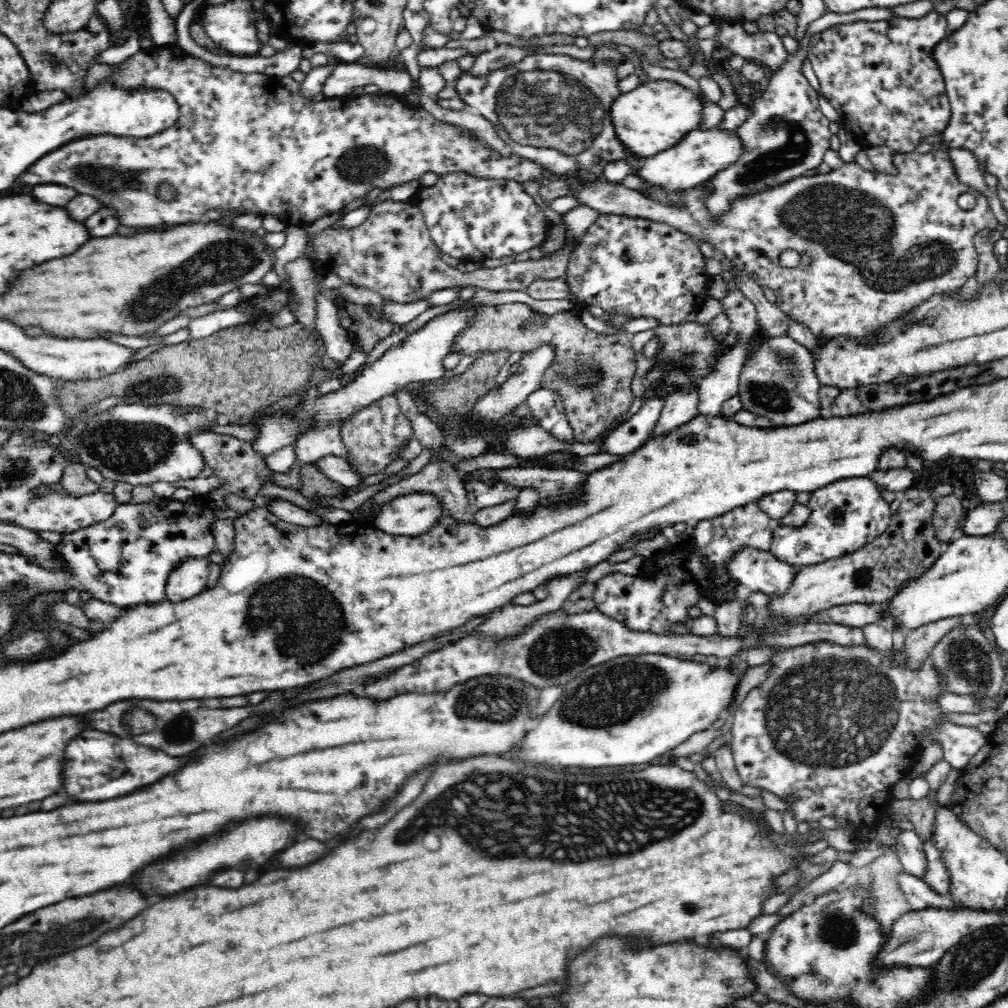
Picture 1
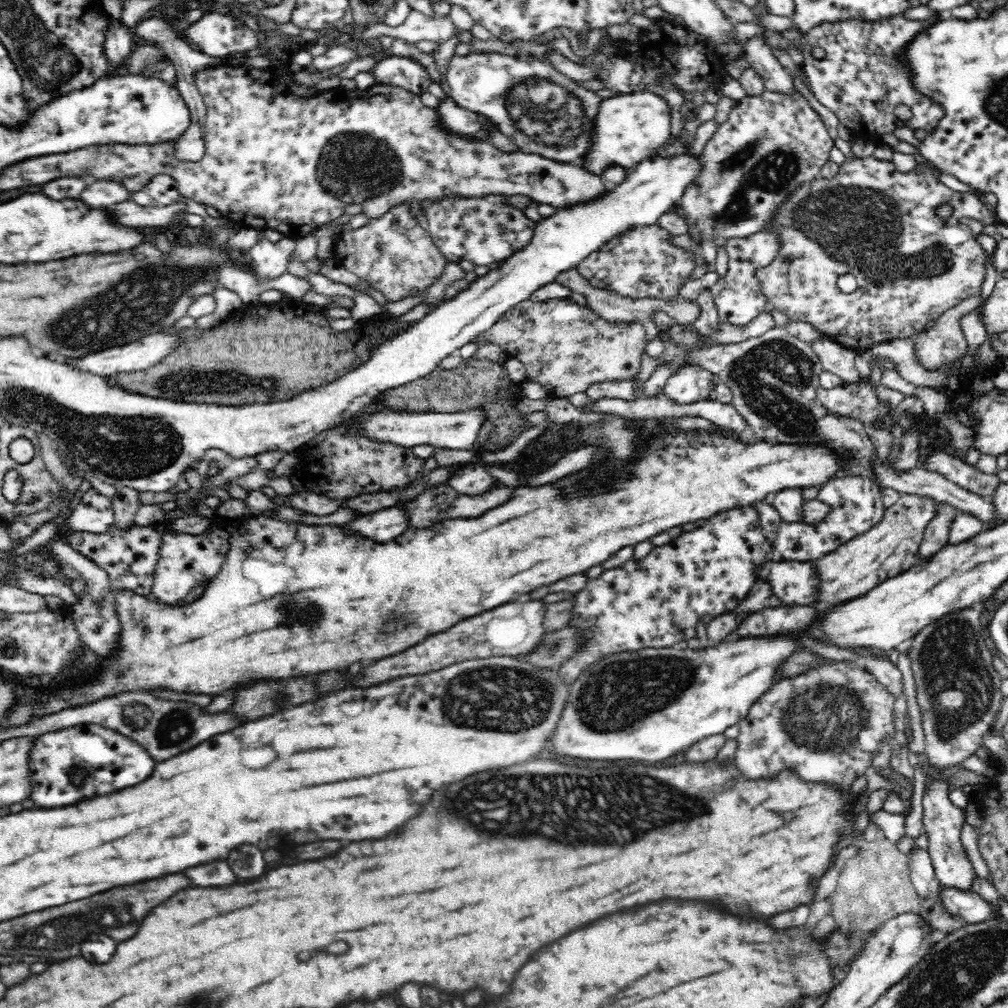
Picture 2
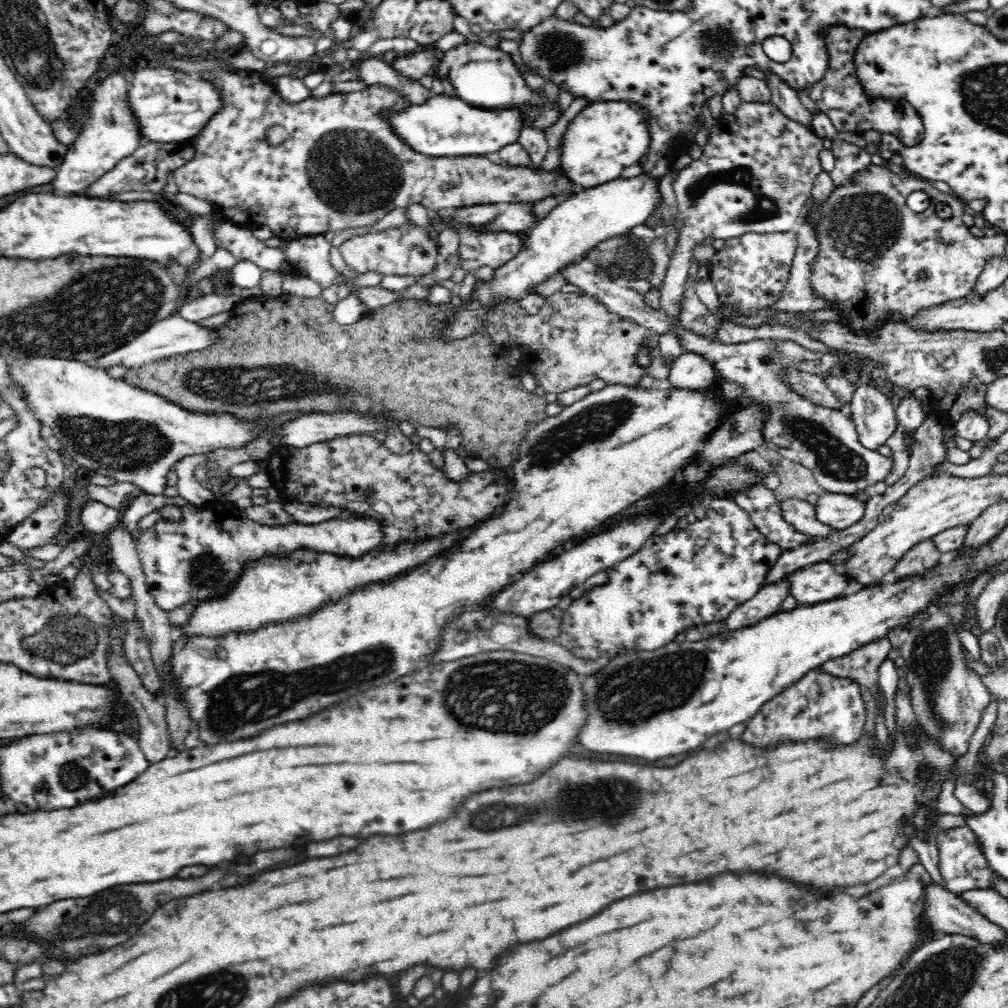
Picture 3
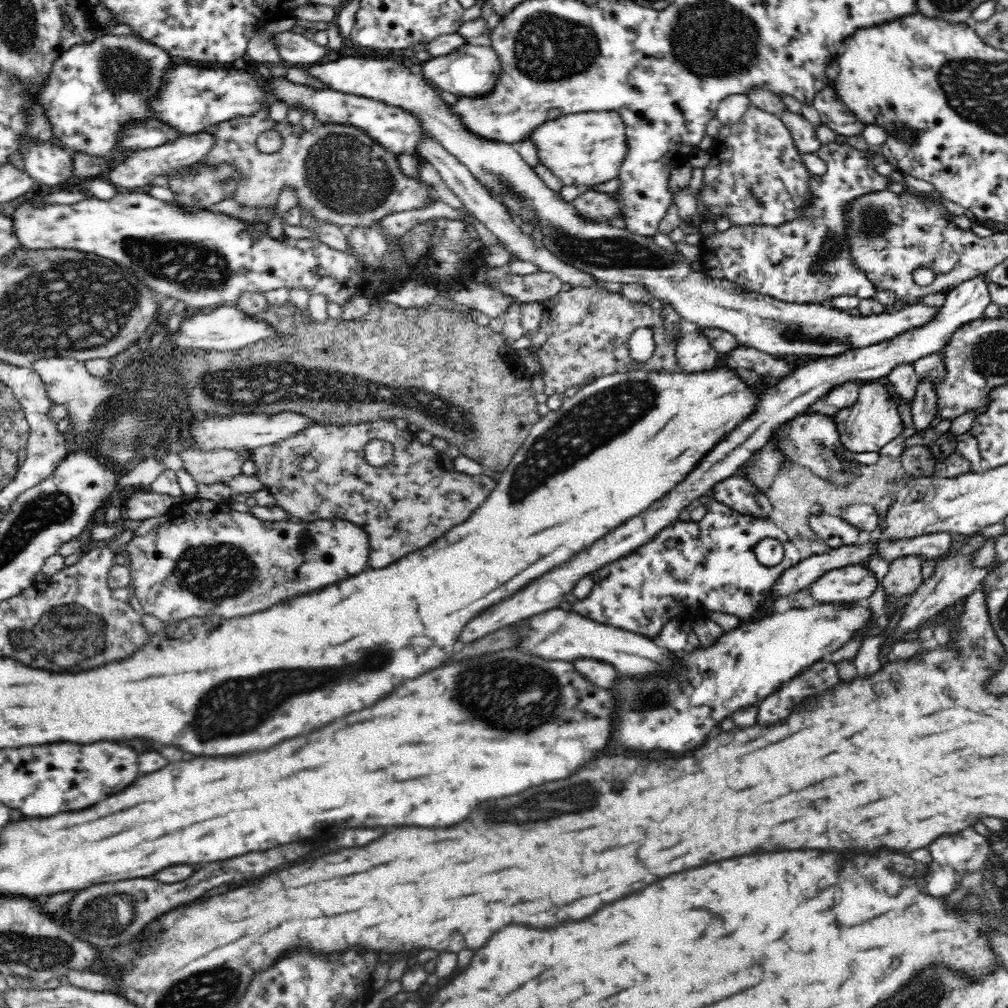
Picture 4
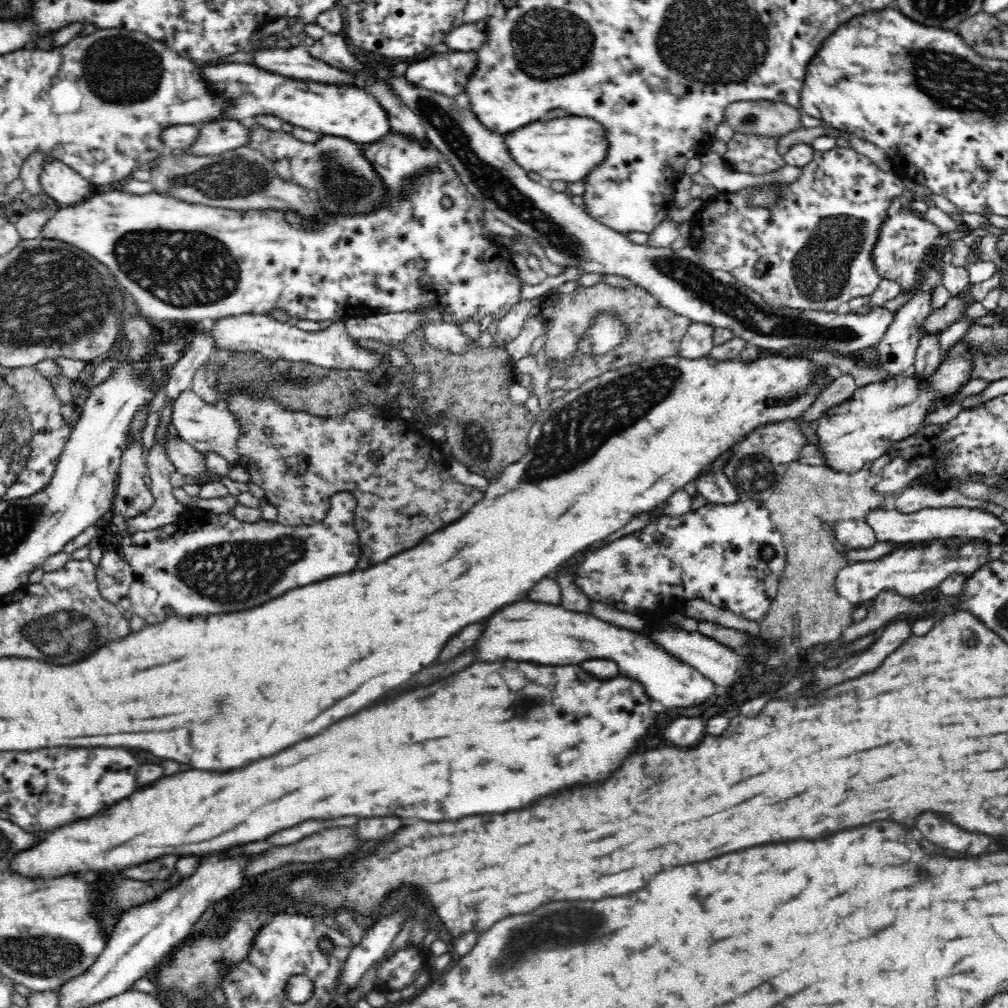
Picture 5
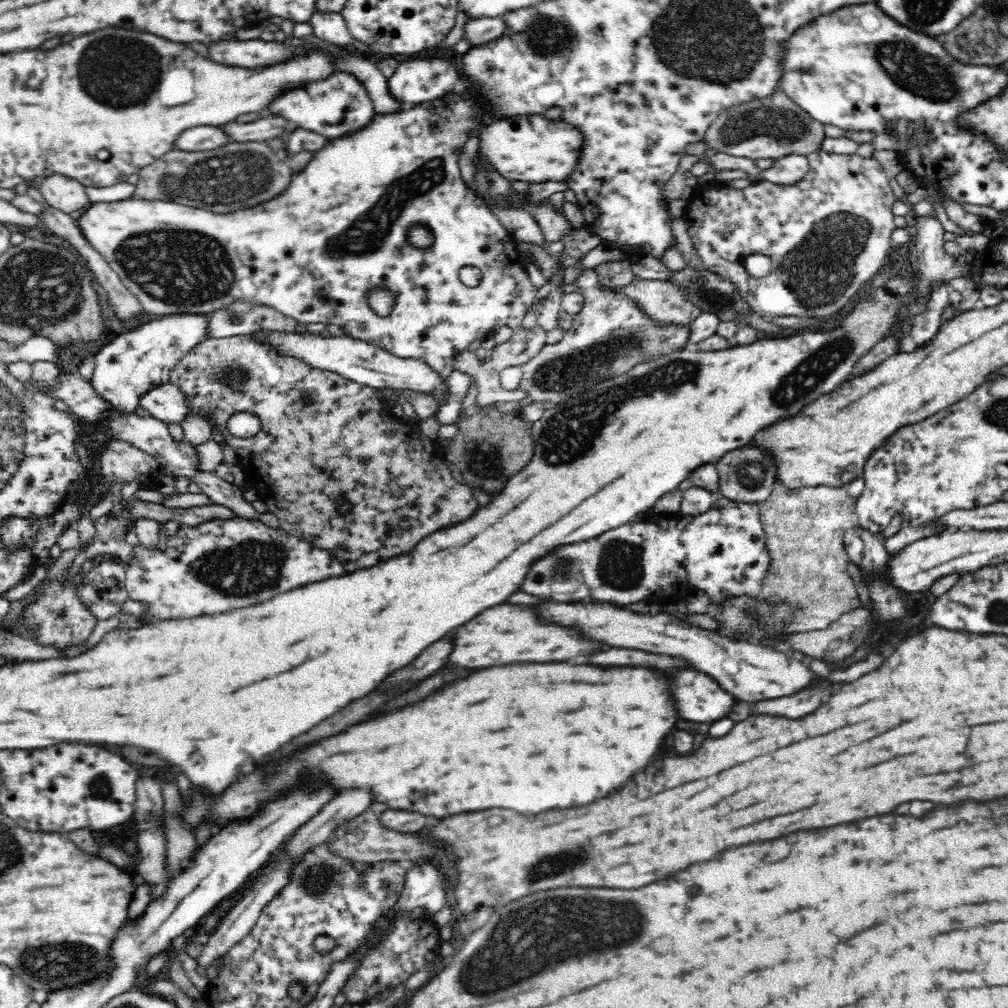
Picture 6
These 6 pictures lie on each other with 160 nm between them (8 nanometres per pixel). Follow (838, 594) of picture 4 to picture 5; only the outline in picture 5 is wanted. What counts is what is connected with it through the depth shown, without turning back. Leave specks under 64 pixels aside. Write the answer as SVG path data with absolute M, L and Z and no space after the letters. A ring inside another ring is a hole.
M967 537L964 542L960 539L960 544L947 544L947 538L902 543L890 554L884 554L876 560L850 563L838 573L835 585L839 594L856 605L869 604L883 590L894 591L899 595L913 598L924 590L936 588L951 574L962 573L967 577L988 564L992 561L988 557L992 544L993 542L985 538Z

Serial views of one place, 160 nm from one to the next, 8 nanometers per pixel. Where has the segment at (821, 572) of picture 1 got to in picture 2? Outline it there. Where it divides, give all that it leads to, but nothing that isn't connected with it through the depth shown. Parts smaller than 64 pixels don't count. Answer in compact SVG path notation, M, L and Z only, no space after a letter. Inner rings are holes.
M901 494L896 503L885 508L882 520L870 530L841 544L834 552L825 554L815 565L820 579L819 605L858 598L885 580L918 564L920 558L916 558L916 552L929 522L938 516L937 506L937 500L928 496Z

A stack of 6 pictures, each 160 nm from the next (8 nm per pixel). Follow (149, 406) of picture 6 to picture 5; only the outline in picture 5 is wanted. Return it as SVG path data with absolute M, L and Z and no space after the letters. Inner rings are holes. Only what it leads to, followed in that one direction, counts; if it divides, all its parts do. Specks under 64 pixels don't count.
M188 389L182 390L174 400L166 398L166 405L172 411L170 422L177 430L177 434L198 452L205 453L208 450L218 452L226 458L230 467L242 462L236 446L236 440L240 436L240 427L236 423L236 417L224 407L224 404L210 405L196 395L192 389Z

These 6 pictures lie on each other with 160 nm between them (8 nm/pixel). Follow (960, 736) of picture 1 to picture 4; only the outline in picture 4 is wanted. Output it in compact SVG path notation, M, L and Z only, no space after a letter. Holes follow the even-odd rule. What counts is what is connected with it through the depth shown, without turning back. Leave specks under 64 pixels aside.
M824 660L816 661L804 674L796 675L787 684L763 699L757 720L764 726L776 724L789 716L790 712L806 698L818 692L824 692L841 681L835 663Z

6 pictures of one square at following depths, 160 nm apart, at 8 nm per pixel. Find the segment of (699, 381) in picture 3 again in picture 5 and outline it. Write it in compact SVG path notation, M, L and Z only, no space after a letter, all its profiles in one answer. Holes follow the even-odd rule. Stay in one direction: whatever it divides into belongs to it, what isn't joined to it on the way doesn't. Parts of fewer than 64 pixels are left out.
M691 322L686 334L679 344L679 355L684 358L700 358L708 356L714 346L714 326L703 322Z

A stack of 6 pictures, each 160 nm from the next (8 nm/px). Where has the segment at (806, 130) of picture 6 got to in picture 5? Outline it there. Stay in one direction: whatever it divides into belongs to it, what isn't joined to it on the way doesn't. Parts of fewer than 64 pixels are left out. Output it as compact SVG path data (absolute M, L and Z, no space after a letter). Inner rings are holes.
M738 101L728 104L724 108L722 121L732 129L732 134L738 135L760 135L766 139L776 139L776 141L798 128L806 128L801 121L801 109L780 101Z

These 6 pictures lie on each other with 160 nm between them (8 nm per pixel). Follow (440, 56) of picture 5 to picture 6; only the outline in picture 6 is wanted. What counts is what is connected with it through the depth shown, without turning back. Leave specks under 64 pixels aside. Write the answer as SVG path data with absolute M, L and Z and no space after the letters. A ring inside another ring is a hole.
M446 54L443 58L433 59L409 59L399 63L396 70L390 78L388 78L388 93L402 103L402 106L412 106L419 103L428 103L436 98L442 98L444 94L448 94L460 76L452 64L452 56Z

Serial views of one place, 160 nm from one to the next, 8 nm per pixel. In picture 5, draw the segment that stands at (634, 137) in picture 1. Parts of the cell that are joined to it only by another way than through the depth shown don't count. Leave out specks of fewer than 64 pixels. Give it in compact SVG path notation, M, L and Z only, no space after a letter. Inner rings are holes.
M566 115L548 121L534 121L508 134L500 134L514 163L526 172L536 172L545 183L555 180L578 182L588 176L588 172L598 166L606 152L608 139L600 123L585 117Z

